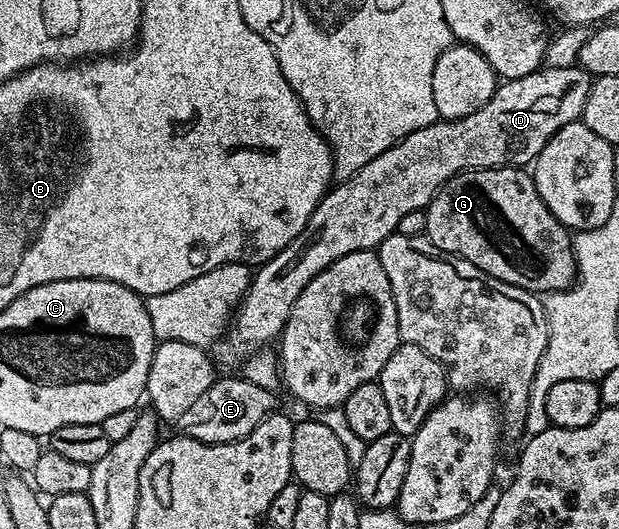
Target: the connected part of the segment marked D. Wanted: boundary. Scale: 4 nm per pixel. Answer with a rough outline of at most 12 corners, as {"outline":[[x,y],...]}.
{"outline":[[544,66],[332,187],[254,269],[224,362],[282,336],[321,270],[458,172],[530,165],[592,79]]}

